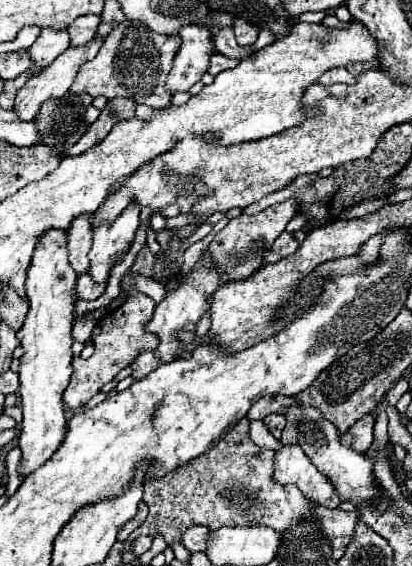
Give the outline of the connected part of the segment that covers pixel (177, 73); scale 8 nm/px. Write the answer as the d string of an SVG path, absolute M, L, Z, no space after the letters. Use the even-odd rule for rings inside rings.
M184 25L180 29L182 47L174 59L174 67L168 75L166 87L176 91L188 91L208 71L210 55L214 55L212 33L208 27Z

